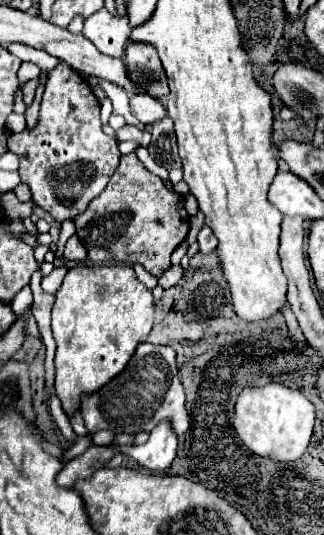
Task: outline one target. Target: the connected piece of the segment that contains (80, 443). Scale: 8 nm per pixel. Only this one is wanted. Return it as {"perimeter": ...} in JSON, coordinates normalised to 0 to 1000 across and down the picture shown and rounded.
{"perimeter":[[[432,641],[395,686],[364,705],[352,705],[302,735],[253,746],[247,772],[265,783],[272,817],[247,817],[198,847],[191,862],[253,850],[284,832],[284,813],[309,802],[340,802],[352,809],[395,809],[395,813],[420,813],[432,806],[469,806],[488,791],[488,761],[500,764],[500,779],[519,779],[531,787],[531,798],[543,802],[543,809],[568,813],[586,800],[586,776],[574,766],[571,748],[568,723],[562,723],[549,686],[543,686],[543,656],[512,645]]]}

